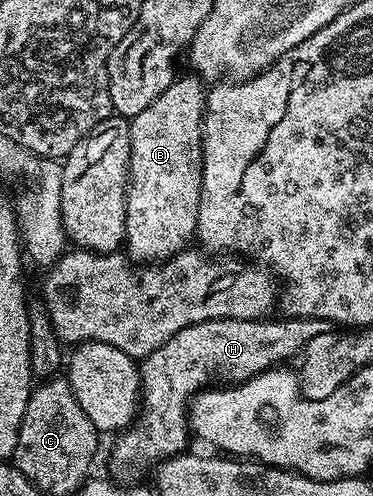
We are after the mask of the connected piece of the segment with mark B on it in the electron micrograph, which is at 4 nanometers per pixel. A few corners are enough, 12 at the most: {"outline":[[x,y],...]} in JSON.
{"outline":[[174,79],[129,121],[123,245],[197,232],[207,89]]}

